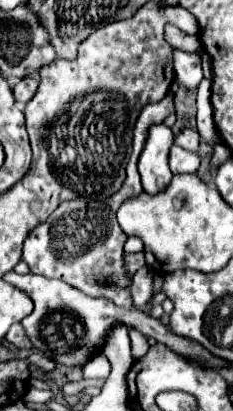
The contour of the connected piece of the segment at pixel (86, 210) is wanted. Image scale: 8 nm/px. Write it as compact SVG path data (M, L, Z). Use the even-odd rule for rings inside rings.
M169 92L163 100L155 104L147 104L135 124L133 132L133 154L127 164L127 178L113 196L105 200L95 200L95 202L85 202L85 200L67 200L57 206L57 210L41 222L25 240L23 246L23 260L27 262L31 274L39 274L45 278L57 278L67 282L69 286L75 286L83 294L89 296L103 296L113 300L115 306L131 308L131 274L127 272L125 266L125 252L123 244L127 236L117 224L115 212L121 206L123 198L129 198L131 194L143 192L141 188L141 178L137 172L137 160L143 150L147 130L151 124L161 124L167 116L175 114L175 102L173 94ZM87 238L87 242L83 242Z

